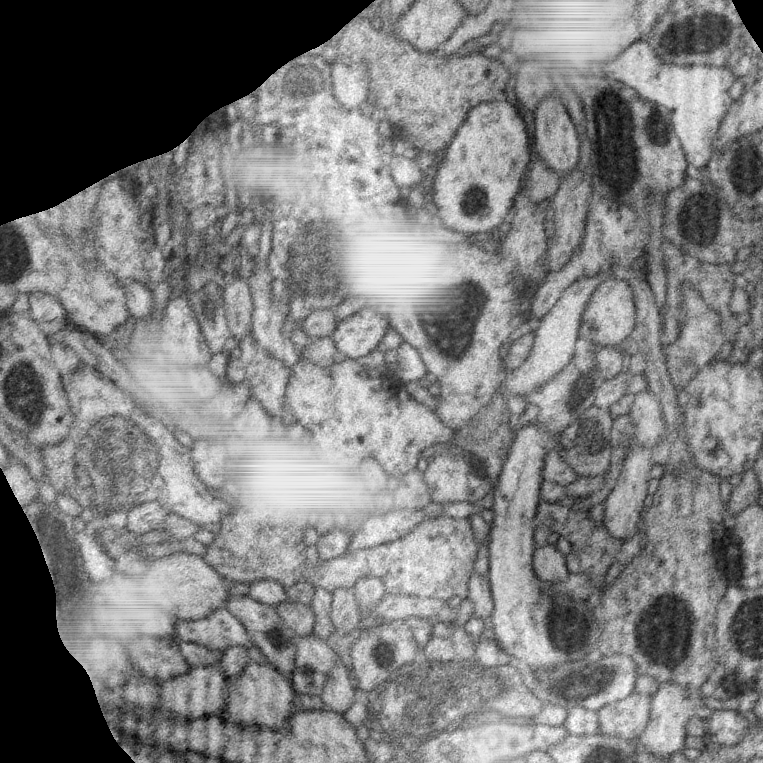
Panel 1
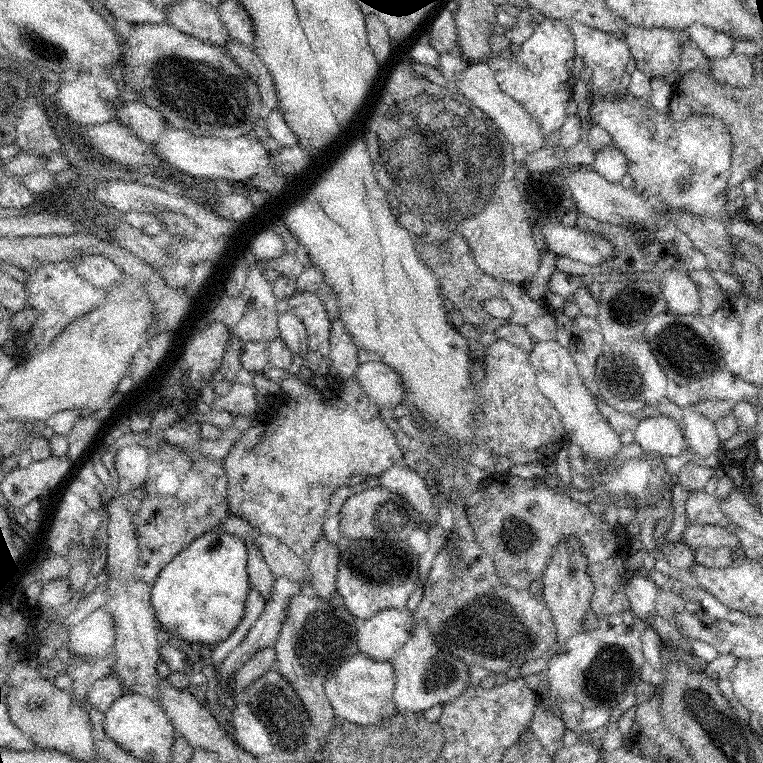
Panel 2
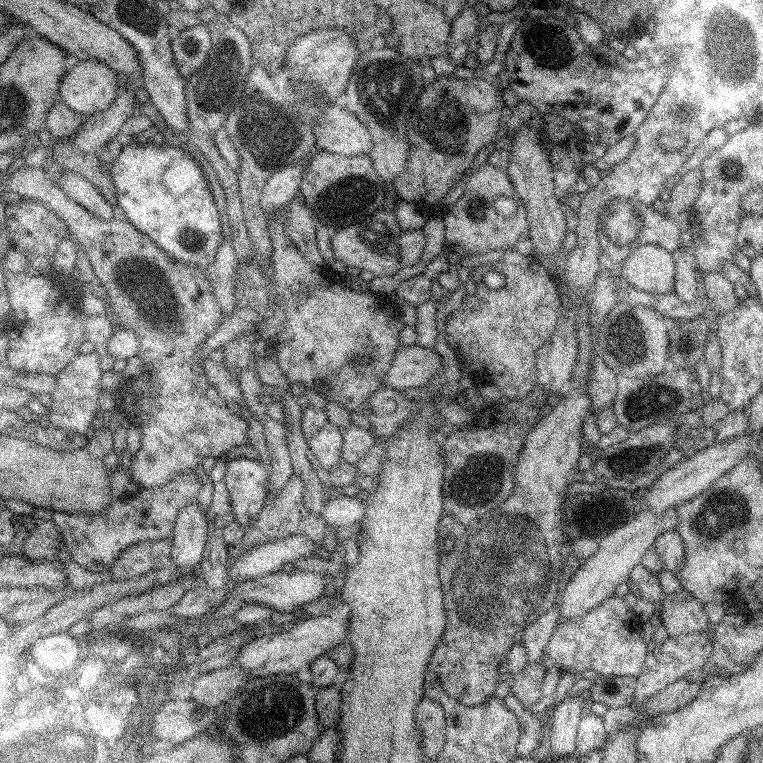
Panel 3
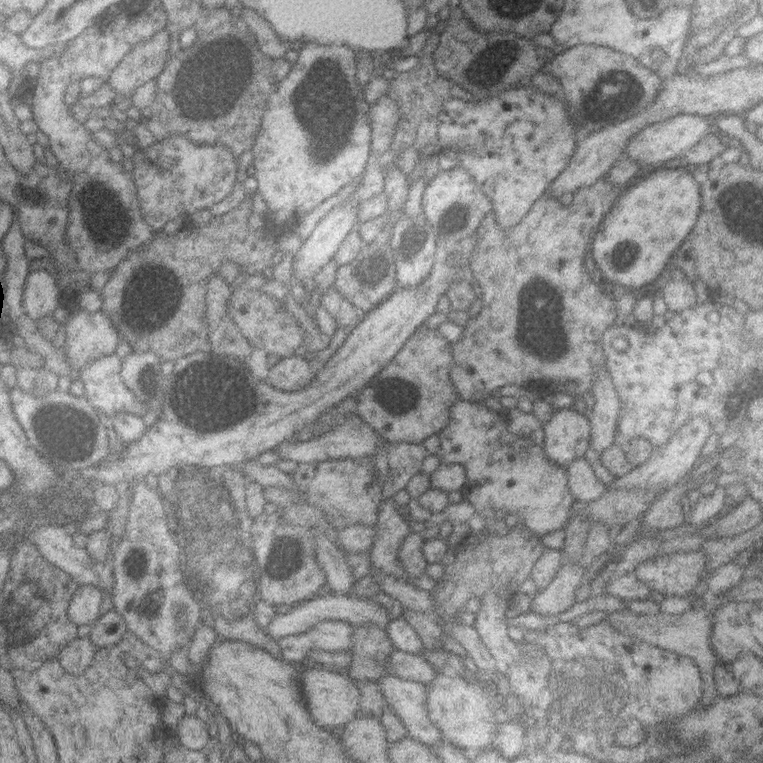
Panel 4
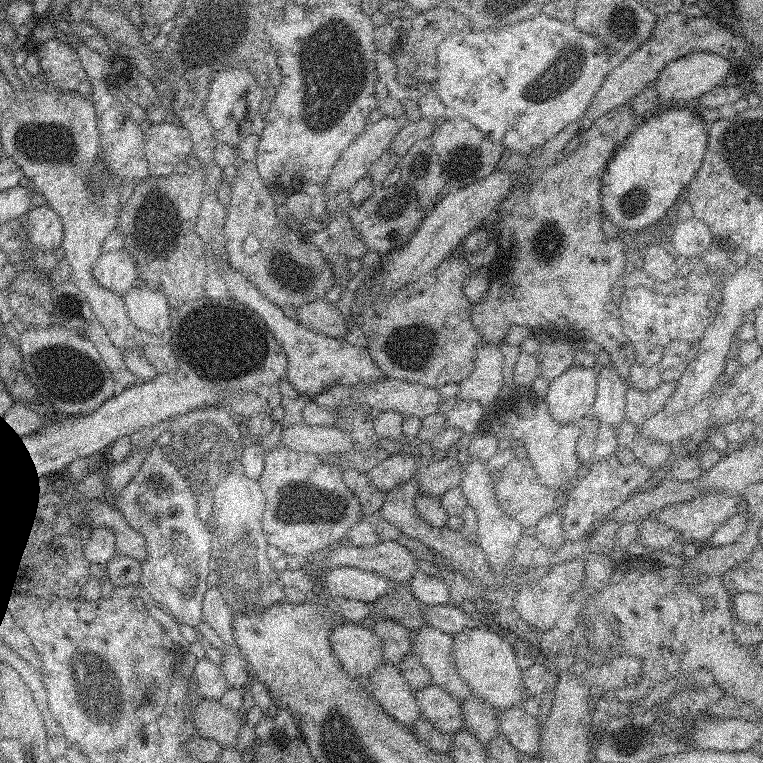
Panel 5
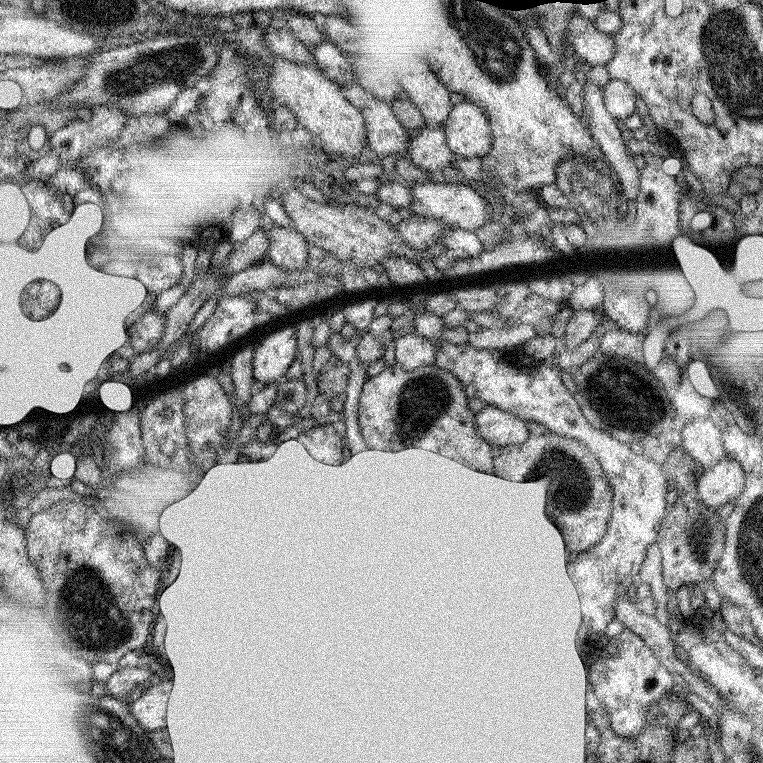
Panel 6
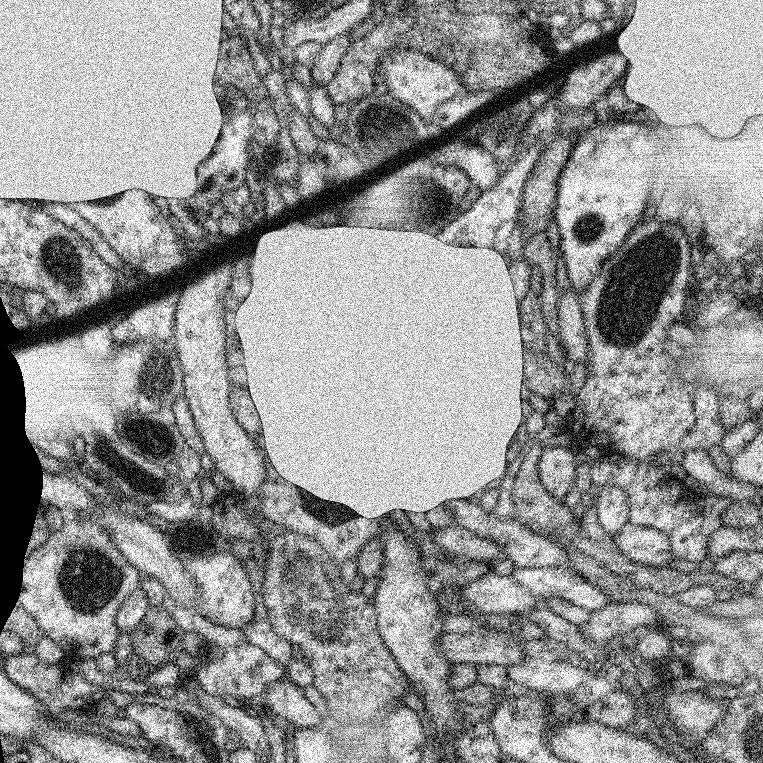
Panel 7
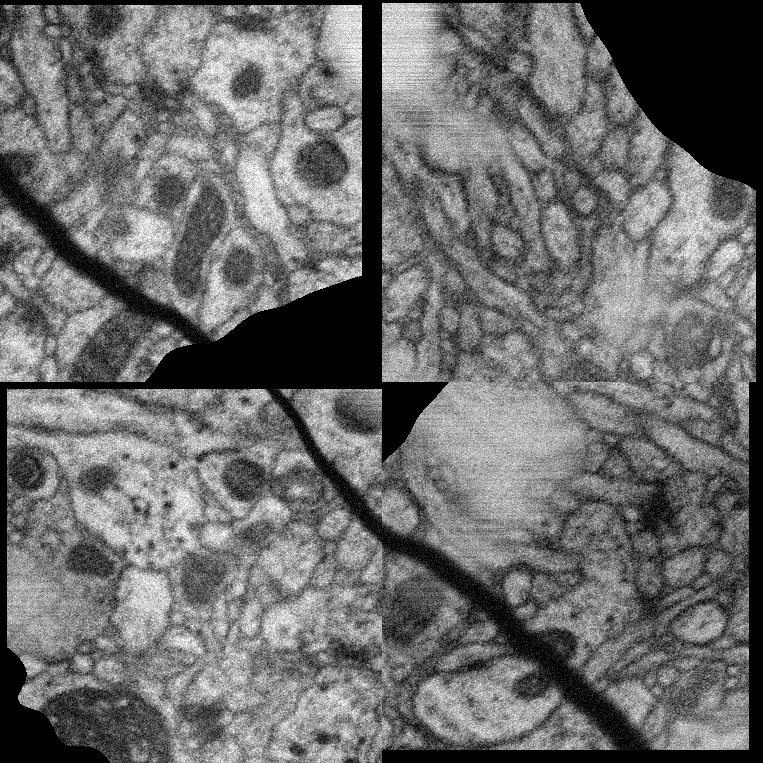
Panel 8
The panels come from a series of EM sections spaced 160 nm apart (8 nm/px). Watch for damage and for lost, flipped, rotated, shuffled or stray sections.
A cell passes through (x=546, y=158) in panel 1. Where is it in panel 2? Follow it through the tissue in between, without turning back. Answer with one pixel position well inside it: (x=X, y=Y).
(x=139, y=725)

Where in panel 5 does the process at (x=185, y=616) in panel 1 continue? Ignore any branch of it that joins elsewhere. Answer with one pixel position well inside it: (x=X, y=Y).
(x=483, y=659)

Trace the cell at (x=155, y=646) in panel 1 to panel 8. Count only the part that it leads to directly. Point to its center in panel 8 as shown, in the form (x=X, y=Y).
(x=622, y=103)

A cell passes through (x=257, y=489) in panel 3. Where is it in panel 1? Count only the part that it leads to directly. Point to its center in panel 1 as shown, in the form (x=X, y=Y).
(x=357, y=335)

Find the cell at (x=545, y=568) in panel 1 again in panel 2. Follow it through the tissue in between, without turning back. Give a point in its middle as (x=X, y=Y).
(x=380, y=381)

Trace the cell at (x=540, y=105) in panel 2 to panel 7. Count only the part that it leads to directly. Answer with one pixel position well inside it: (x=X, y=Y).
(x=245, y=671)

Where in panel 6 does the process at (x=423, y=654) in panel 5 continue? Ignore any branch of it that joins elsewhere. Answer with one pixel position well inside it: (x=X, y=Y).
(x=384, y=135)

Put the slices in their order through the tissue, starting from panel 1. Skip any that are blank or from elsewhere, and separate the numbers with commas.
1, 4, 5, 6, 8, 7, 3, 2

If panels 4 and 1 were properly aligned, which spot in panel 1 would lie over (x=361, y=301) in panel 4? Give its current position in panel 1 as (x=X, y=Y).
(x=569, y=447)

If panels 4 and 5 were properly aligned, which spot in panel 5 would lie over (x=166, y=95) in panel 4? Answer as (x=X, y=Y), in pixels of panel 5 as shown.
(x=173, y=41)

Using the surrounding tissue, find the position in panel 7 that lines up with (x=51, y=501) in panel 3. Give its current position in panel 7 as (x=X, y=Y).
(x=757, y=486)

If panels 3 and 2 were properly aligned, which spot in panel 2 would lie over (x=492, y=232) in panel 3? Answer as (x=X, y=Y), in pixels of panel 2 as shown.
(x=517, y=499)

